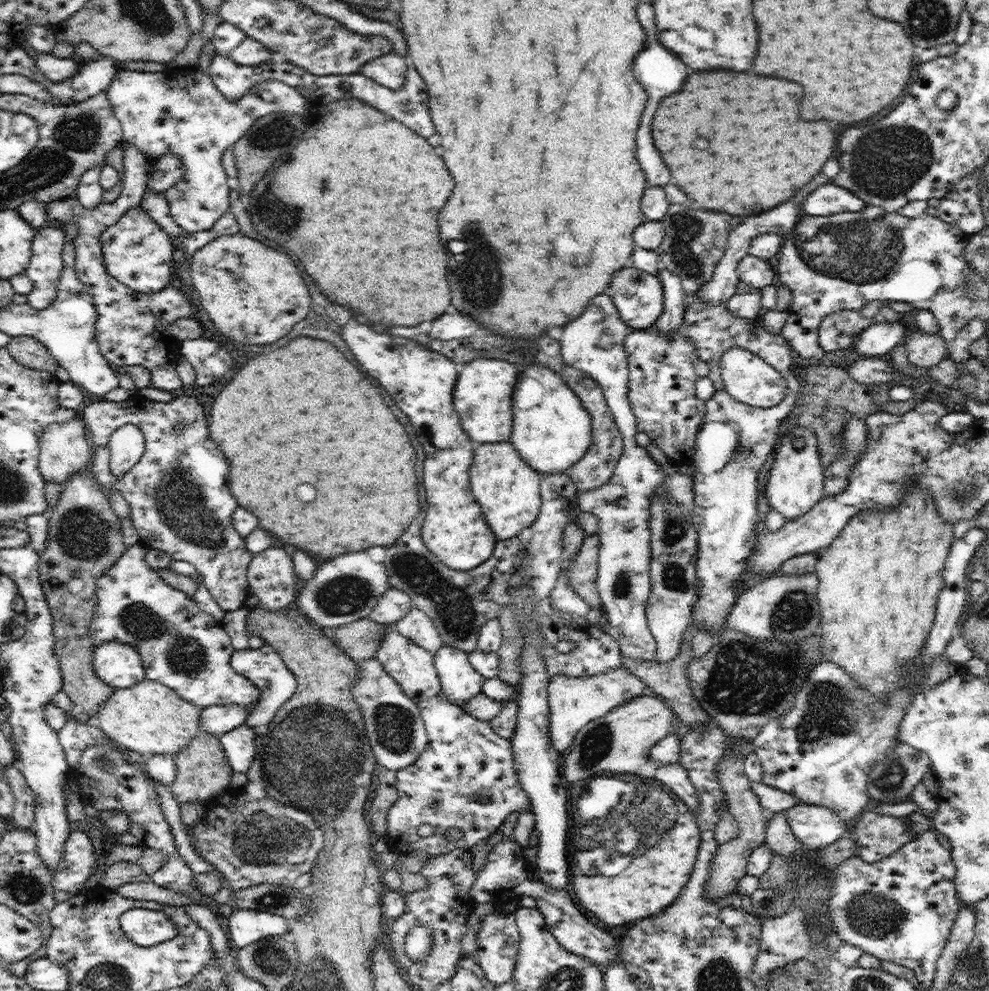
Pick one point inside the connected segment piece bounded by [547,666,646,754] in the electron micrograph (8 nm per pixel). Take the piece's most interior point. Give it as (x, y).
(573, 703)

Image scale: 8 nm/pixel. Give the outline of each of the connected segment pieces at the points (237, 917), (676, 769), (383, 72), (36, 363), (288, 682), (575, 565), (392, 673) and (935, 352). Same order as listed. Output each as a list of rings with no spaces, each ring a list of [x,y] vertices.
[[[234,909],[228,921],[230,945],[234,950],[274,934],[285,938],[290,935],[285,918],[268,912]]]
[[[679,762],[663,764],[656,768],[654,779],[662,782],[673,796],[680,798],[692,812],[699,812],[701,800],[688,778],[686,769]]]
[[[392,52],[370,60],[360,72],[382,86],[396,90],[405,83],[410,64],[408,57]]]
[[[26,335],[12,337],[6,347],[17,363],[28,368],[54,373],[59,366],[48,349],[35,338]]]
[[[266,643],[260,648],[256,648],[256,650],[234,650],[230,662],[234,671],[242,674],[260,690],[260,698],[253,707],[248,709],[248,719],[246,719],[248,726],[260,731],[260,726],[269,724],[278,713],[278,710],[286,704],[289,698],[295,695],[297,688],[296,678],[276,653],[276,650]]]
[[[587,535],[575,558],[570,558],[567,583],[586,601],[591,608],[601,606],[601,598],[596,586],[600,539],[597,535]]]
[[[384,624],[387,628],[385,637],[376,651],[376,659],[384,668],[384,671],[402,688],[402,691],[414,704],[428,700],[440,693],[441,684],[434,666],[434,655],[426,648],[422,648],[402,636],[396,629],[395,624]]]
[[[916,331],[905,340],[907,359],[918,368],[931,369],[948,357],[948,344],[938,332],[936,334]]]

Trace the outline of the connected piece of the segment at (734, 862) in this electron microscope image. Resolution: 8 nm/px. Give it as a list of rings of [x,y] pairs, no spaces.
[[[734,753],[724,755],[717,768],[718,781],[722,787],[727,807],[734,815],[739,826],[738,834],[732,840],[719,845],[713,858],[711,871],[707,880],[707,898],[721,898],[730,896],[737,890],[739,880],[747,875],[747,860],[752,851],[761,844],[766,843],[767,826],[770,814],[762,808],[760,800],[752,791],[752,782],[744,772],[745,759],[737,757]]]

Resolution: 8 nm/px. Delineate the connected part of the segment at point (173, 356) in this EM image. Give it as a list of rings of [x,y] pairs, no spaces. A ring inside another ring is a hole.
[[[122,143],[124,162],[124,188],[114,203],[102,202],[94,209],[86,209],[73,197],[65,197],[48,203],[47,215],[50,224],[65,226],[68,223],[78,225],[76,238],[75,273],[81,280],[84,290],[90,294],[95,305],[97,321],[95,337],[100,352],[116,369],[142,365],[151,372],[151,386],[171,392],[178,392],[184,384],[177,371],[178,358],[182,356],[180,342],[169,331],[169,326],[179,318],[188,318],[192,314],[191,302],[178,290],[168,285],[154,295],[143,294],[118,282],[105,267],[100,237],[110,226],[131,207],[141,205],[142,197],[149,184],[146,174],[147,156],[133,144]]]

